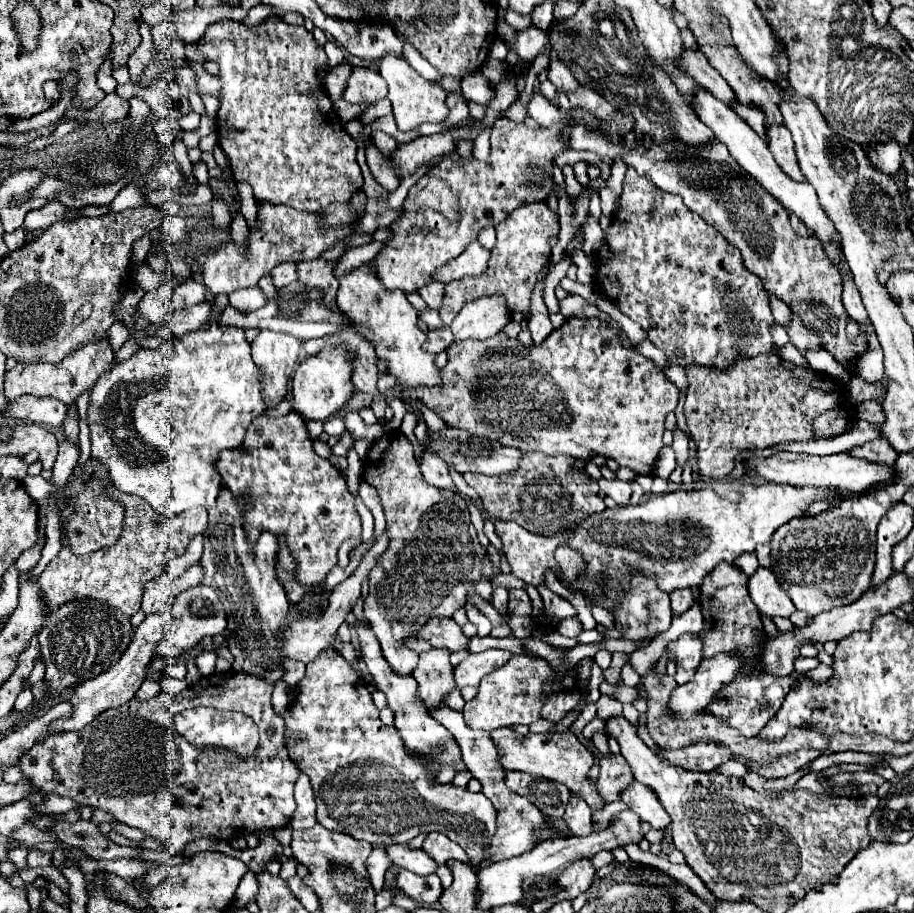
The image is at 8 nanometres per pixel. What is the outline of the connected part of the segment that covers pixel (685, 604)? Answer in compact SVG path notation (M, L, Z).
M678 589L670 593L670 601L672 601L672 615L682 615L694 605L690 589Z

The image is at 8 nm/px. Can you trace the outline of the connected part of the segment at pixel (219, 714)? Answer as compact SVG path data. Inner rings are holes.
M194 707L194 709L186 709L182 713L176 713L176 729L178 733L196 743L198 747L204 747L206 743L234 751L236 755L252 755L258 747L258 727L256 723L242 715L242 713L234 713L234 711L220 711L220 709L206 709L206 707Z

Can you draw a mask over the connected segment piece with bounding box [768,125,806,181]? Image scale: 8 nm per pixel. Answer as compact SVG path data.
M786 125L768 127L768 149L774 155L778 167L794 181L806 181L798 167L798 157L794 151L794 141Z

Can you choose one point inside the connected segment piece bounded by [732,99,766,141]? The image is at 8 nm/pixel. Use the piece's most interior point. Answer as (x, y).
(754, 118)

